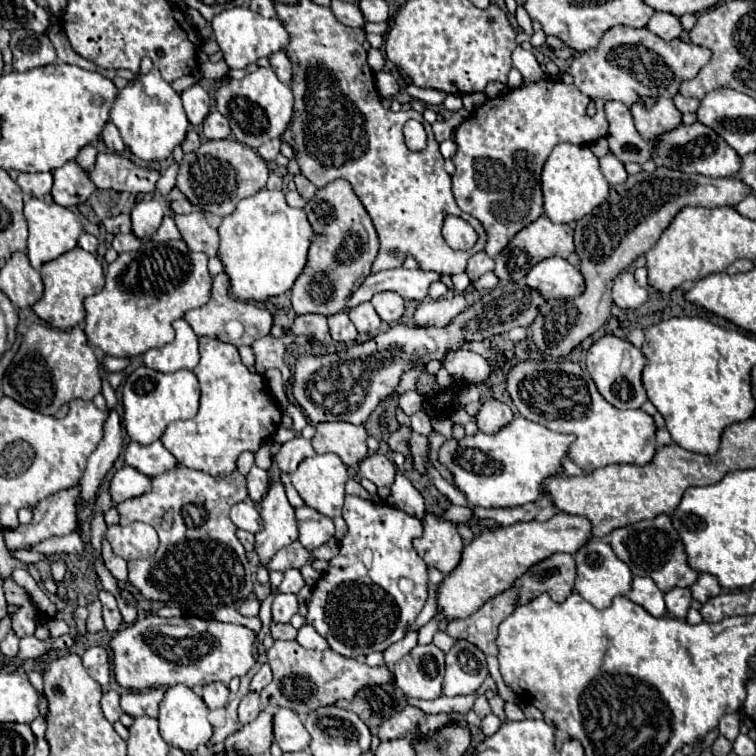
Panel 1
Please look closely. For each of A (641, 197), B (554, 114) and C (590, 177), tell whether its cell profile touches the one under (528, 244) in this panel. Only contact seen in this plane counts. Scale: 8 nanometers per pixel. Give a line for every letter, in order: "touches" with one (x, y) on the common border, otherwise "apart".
A: touches (573, 240)
B: touches (518, 232)
C: touches (552, 221)

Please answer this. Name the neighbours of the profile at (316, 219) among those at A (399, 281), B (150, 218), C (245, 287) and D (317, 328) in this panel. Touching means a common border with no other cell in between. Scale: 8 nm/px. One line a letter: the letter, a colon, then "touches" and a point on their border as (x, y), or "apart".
A: touches (356, 290)
B: apart
C: touches (308, 247)
D: touches (313, 313)

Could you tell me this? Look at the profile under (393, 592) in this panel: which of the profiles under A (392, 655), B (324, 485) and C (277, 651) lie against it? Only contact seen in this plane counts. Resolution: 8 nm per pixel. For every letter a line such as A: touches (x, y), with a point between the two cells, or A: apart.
A: touches (395, 642)
B: touches (343, 504)
C: touches (346, 656)

